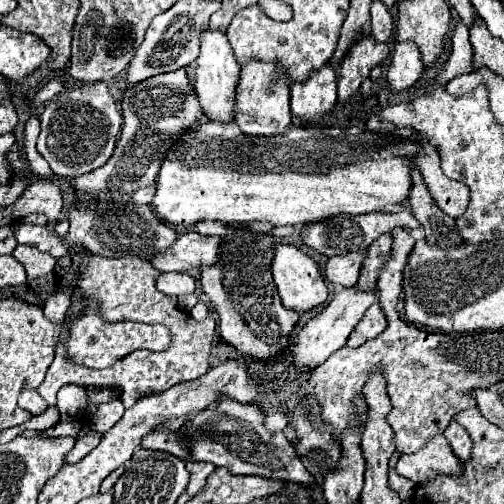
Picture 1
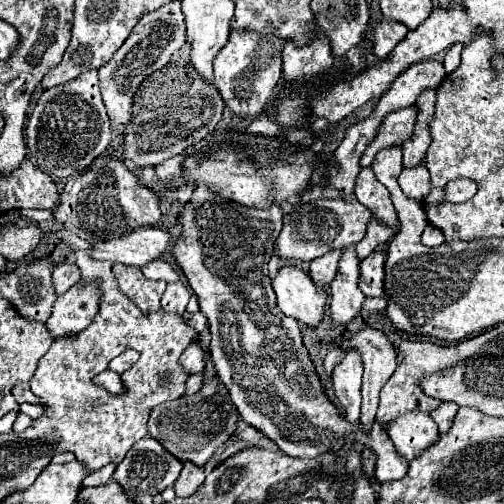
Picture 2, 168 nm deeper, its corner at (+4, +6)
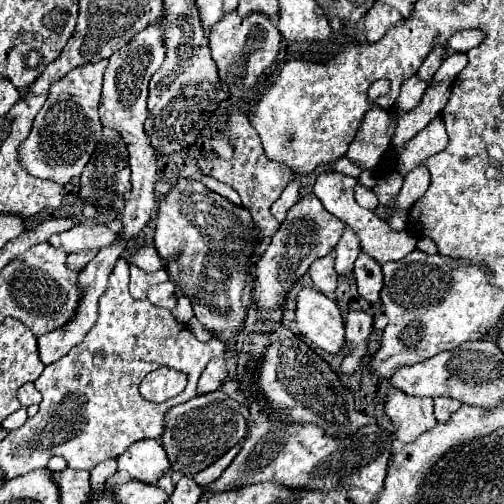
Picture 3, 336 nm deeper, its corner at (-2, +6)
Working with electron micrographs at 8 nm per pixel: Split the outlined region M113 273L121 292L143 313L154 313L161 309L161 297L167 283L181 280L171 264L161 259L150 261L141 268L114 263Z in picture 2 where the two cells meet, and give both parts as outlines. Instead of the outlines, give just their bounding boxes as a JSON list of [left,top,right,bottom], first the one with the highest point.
[[141,259,181,283],[113,263,167,313]]

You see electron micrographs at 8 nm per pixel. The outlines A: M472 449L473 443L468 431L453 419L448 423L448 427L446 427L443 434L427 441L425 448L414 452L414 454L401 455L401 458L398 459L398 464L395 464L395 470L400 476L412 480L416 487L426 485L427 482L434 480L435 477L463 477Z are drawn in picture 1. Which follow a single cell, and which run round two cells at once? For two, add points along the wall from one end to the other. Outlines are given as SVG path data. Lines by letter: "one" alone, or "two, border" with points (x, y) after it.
A: two, border (443, 434), (453, 453), (465, 464)

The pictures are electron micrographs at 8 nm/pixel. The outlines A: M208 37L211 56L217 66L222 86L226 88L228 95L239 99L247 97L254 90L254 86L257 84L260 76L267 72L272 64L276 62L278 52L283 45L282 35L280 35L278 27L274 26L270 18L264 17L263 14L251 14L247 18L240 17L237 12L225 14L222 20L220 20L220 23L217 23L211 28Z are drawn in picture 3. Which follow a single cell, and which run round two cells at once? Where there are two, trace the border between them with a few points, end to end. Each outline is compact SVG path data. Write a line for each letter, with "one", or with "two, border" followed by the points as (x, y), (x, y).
A: one

